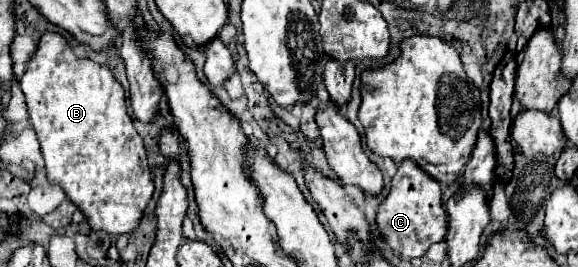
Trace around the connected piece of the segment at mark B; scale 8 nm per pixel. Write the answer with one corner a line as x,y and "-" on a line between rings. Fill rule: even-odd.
46,33
20,79
20,87
26,95
30,123
42,147
48,181
66,191
68,199
84,213
92,231
106,231
110,235
132,233
140,225
140,217
154,193
154,181
150,179
142,137
136,133
126,111
122,85
106,67
90,59
78,59
62,35

